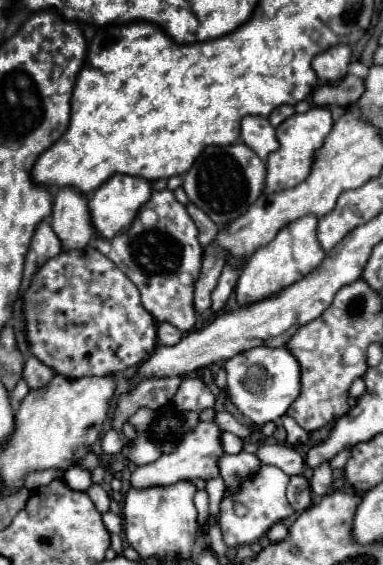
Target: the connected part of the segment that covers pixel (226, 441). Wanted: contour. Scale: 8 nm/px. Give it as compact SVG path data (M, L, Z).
M223 433L223 449L225 449L225 453L235 455L235 453L243 451L243 441L233 433Z

